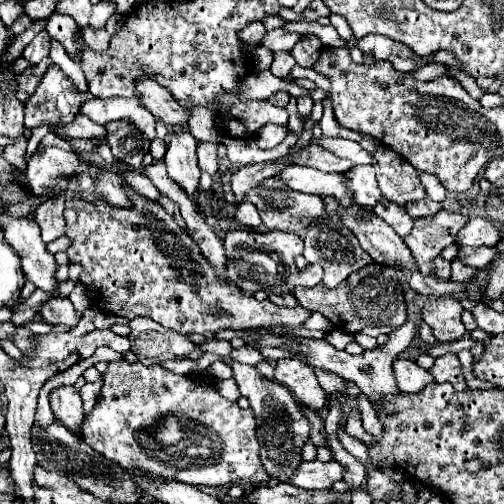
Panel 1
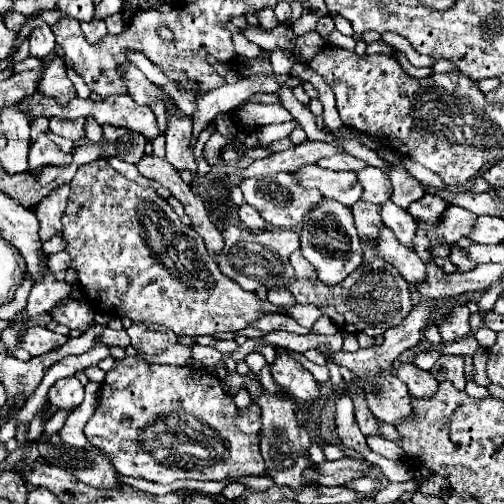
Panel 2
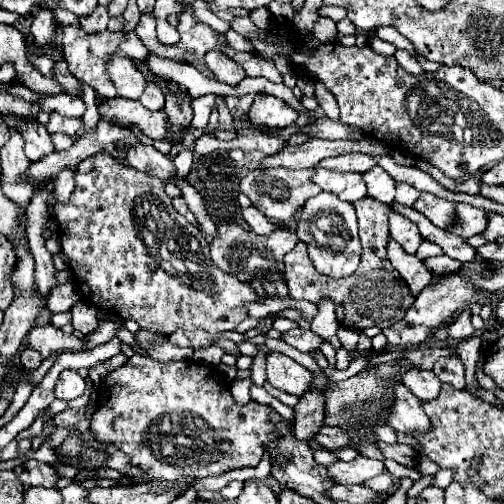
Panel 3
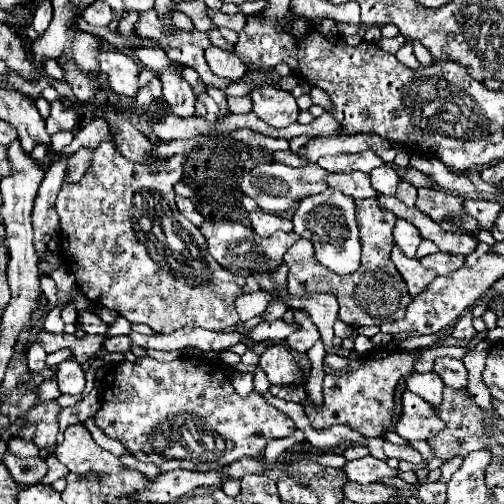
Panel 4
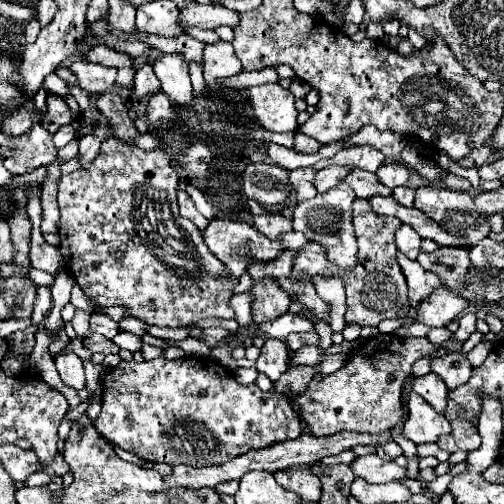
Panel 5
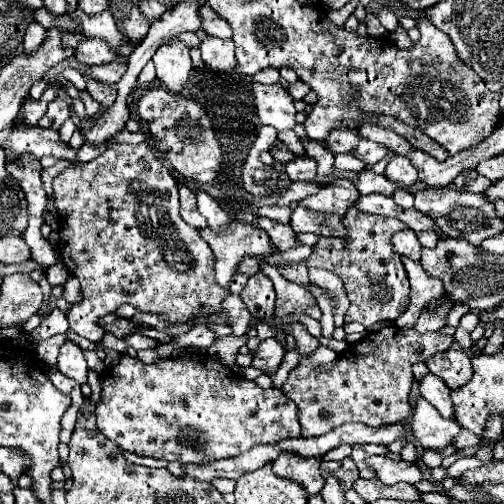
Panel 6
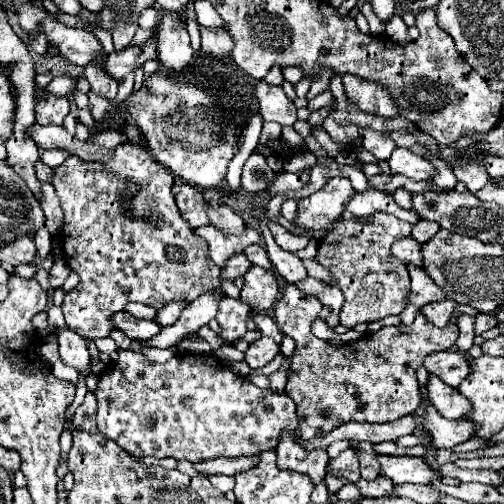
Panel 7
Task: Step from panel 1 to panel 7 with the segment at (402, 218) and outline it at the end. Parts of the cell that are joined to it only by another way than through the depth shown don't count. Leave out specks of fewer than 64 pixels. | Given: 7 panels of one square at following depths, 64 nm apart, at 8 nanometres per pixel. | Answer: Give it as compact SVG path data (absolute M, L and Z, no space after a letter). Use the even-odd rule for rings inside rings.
M406 236L406 238L400 238L396 240L396 244L392 244L392 254L402 260L404 264L412 262L416 266L422 266L422 252L420 252L420 244L412 238L412 236Z

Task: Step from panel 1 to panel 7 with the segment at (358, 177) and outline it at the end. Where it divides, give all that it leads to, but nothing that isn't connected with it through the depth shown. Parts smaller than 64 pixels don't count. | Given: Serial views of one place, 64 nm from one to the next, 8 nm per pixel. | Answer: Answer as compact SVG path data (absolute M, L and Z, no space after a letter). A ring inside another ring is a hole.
M396 148L392 152L392 156L388 158L388 166L392 174L404 174L410 180L426 180L428 176L436 174L436 170L432 168L432 164L428 164L424 158L404 150L404 148Z

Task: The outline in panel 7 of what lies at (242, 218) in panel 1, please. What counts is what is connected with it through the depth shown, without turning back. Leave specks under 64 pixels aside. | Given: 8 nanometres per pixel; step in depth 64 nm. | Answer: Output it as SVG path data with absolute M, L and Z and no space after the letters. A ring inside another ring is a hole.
M268 224L268 228L270 228L270 232L272 232L276 244L278 244L282 250L286 250L286 252L302 250L302 248L306 248L306 244L308 244L308 238L306 238L306 236L292 234L290 230L282 228L280 224Z

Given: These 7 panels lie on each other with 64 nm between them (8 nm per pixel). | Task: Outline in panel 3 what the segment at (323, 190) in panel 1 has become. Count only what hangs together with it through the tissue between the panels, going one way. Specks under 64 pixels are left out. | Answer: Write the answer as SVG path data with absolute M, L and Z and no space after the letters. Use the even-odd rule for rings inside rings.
M316 166L314 174L312 174L312 182L318 184L324 192L332 192L340 200L346 200L346 202L356 202L366 196L366 184L364 184L362 176L356 172L342 174L342 172L334 172L334 170Z

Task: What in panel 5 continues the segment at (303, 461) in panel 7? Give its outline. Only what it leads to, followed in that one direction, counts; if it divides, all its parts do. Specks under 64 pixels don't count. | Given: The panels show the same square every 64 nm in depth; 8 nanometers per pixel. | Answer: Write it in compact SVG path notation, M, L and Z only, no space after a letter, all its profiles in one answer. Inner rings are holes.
M296 466L286 468L274 474L276 482L296 496L302 496L304 502L318 502L320 500L320 480L310 474L310 466Z

